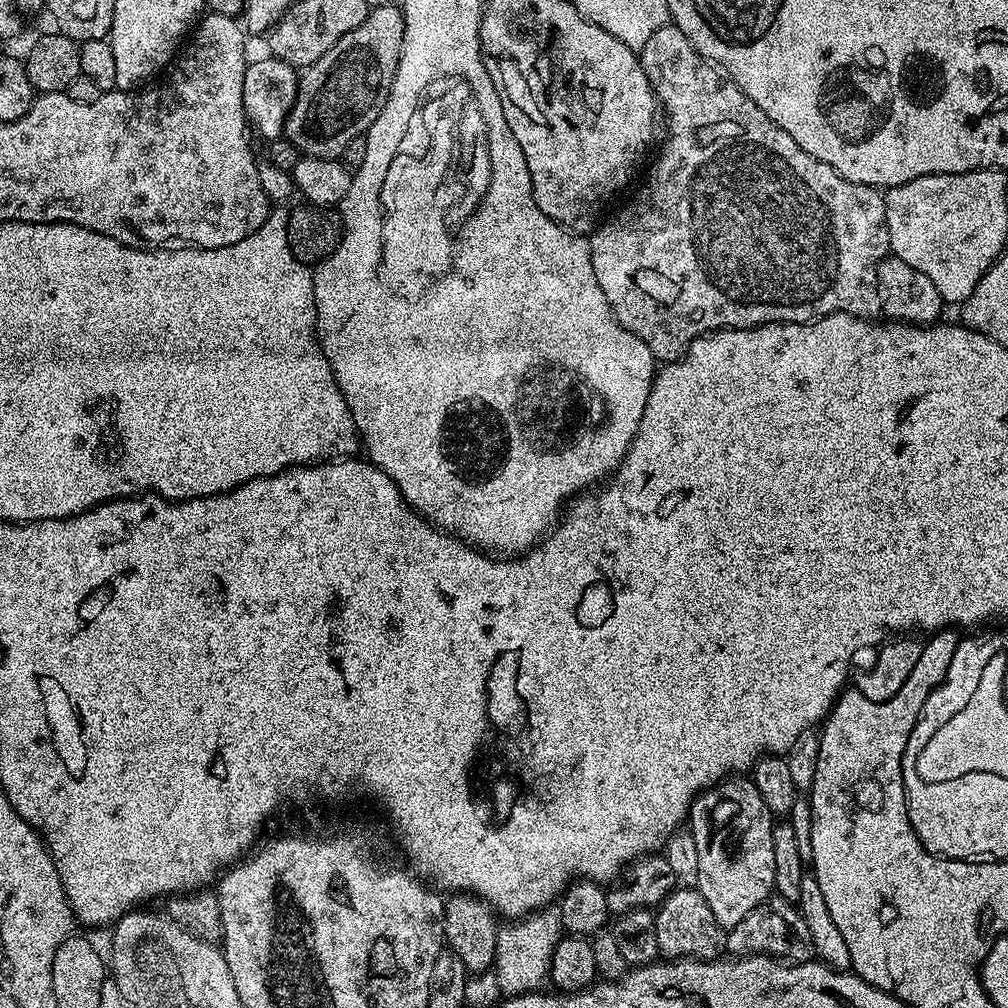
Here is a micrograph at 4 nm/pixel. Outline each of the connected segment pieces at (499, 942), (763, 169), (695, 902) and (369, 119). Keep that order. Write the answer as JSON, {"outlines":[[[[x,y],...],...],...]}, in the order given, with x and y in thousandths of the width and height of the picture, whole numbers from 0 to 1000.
{"outlines":[[[[545,899],[509,912],[492,926],[492,955],[490,963],[494,978],[501,989],[535,984],[545,975],[550,938],[561,928],[555,900]]],[[[659,24],[649,34],[645,34],[645,42],[634,49],[635,64],[641,71],[641,77],[651,94],[654,106],[663,114],[663,140],[659,148],[651,155],[651,160],[643,167],[643,176],[639,184],[631,190],[631,195],[612,212],[603,218],[595,227],[586,231],[587,263],[589,276],[593,276],[593,284],[597,284],[597,292],[601,292],[601,300],[607,305],[607,312],[618,325],[625,327],[641,343],[645,343],[645,351],[652,359],[674,357],[684,341],[694,333],[704,329],[712,329],[715,325],[750,325],[754,321],[801,321],[804,317],[813,317],[828,310],[838,310],[844,313],[858,315],[868,314],[874,309],[873,281],[869,279],[869,264],[882,253],[881,229],[879,228],[879,208],[877,195],[862,183],[843,181],[835,177],[819,161],[812,161],[780,129],[773,127],[740,93],[722,78],[708,63],[703,63],[694,56],[670,24]]],[[[672,879],[654,901],[650,902],[653,945],[659,950],[682,950],[685,952],[712,952],[720,944],[720,923],[708,911],[700,891],[689,879]]],[[[396,3],[375,6],[366,11],[363,22],[355,26],[343,38],[331,42],[315,62],[301,68],[294,81],[292,105],[282,120],[282,135],[301,154],[324,159],[337,159],[343,145],[350,137],[360,135],[365,126],[375,117],[379,105],[383,105],[389,82],[395,69],[395,62],[401,45],[401,13]]]]}

